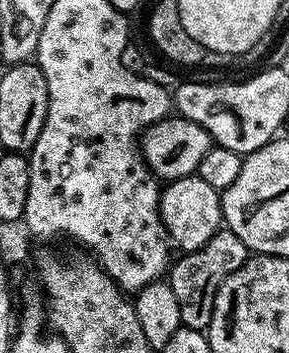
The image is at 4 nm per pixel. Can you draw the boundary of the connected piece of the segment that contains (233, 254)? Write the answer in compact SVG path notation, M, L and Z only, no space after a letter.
M222 230L214 234L211 242L194 252L187 252L172 261L167 272L167 283L171 290L175 290L175 298L179 301L179 314L182 325L193 328L197 332L205 332L212 318L212 306L215 302L215 294L219 286L239 266L248 262L251 253L240 238L228 230Z

